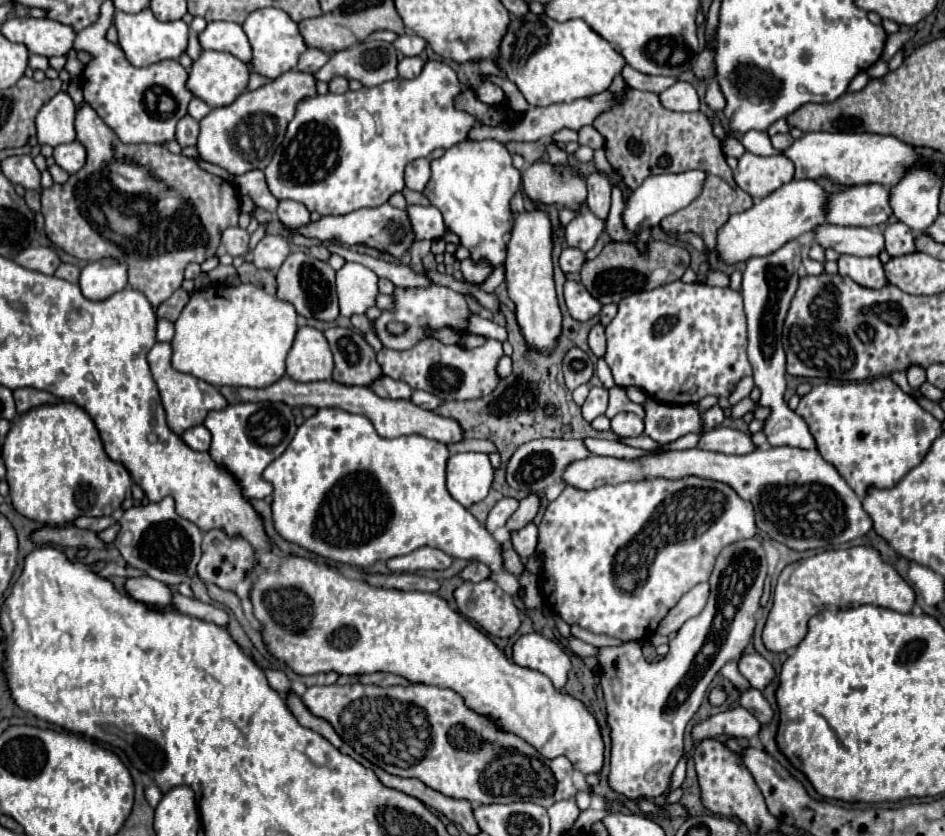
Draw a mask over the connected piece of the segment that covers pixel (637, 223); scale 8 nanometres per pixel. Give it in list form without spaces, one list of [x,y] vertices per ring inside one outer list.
[[[687,170],[679,174],[661,174],[661,176],[649,176],[629,198],[625,204],[623,222],[625,226],[637,234],[645,226],[657,226],[665,216],[675,214],[677,210],[689,206],[703,190],[707,172],[705,170]]]

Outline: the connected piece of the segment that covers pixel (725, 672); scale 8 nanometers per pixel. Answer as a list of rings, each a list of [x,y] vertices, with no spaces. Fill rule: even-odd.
[[[733,660],[733,662],[727,662],[727,664],[721,668],[721,676],[727,678],[727,680],[731,680],[731,682],[733,682],[735,686],[739,686],[739,688],[747,688],[747,686],[749,686],[747,680],[739,674],[735,660]]]

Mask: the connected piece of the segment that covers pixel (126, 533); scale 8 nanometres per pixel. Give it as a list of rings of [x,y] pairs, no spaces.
[[[171,498],[127,508],[119,520],[119,526],[121,530],[119,538],[115,540],[115,548],[129,566],[143,570],[147,576],[171,588],[179,586],[181,582],[189,582],[197,574],[203,534],[195,524],[175,512],[175,502]]]

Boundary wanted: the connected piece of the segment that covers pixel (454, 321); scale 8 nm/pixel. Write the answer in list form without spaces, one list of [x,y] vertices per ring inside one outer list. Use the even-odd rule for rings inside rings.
[[[435,284],[431,288],[395,288],[395,304],[397,304],[395,312],[383,312],[381,318],[377,318],[373,322],[377,336],[381,338],[383,346],[387,346],[387,348],[395,348],[395,350],[411,348],[411,344],[415,344],[415,340],[427,338],[425,326],[429,326],[433,330],[447,326],[447,328],[455,330],[457,334],[465,332],[465,320],[469,316],[467,302],[465,302],[463,294],[453,292],[451,288],[443,288],[443,286],[435,286]],[[389,322],[405,324],[405,332],[403,334],[391,334],[387,330]]]

